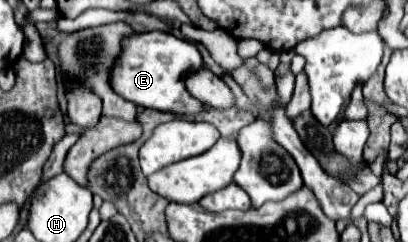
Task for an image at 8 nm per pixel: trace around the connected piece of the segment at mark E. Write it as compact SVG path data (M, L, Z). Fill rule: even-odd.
M149 31L137 33L123 41L123 53L111 73L113 89L139 107L169 111L169 113L201 113L205 105L185 89L185 77L203 67L203 57L195 43L179 39L171 33Z

